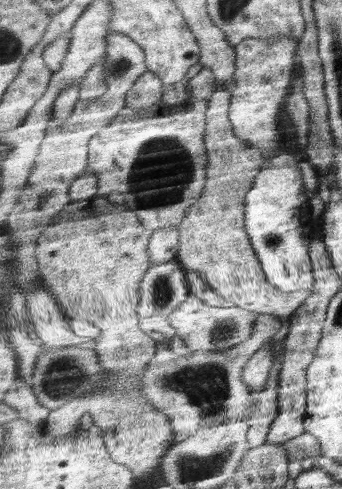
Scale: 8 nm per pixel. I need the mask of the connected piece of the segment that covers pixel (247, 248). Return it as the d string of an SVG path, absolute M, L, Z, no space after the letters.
M219 84L217 91L210 98L206 133L209 151L208 180L204 196L191 206L179 227L181 241L178 260L186 269L203 274L211 288L215 289L225 300L231 300L236 306L260 314L273 314L281 319L290 319L309 301L309 297L313 297L314 292L310 290L283 292L271 284L256 247L251 242L249 231L246 230L246 199L258 175L262 173L266 159L262 149L253 147L249 142L245 143L235 133L234 123L230 118L233 97L233 88Z

